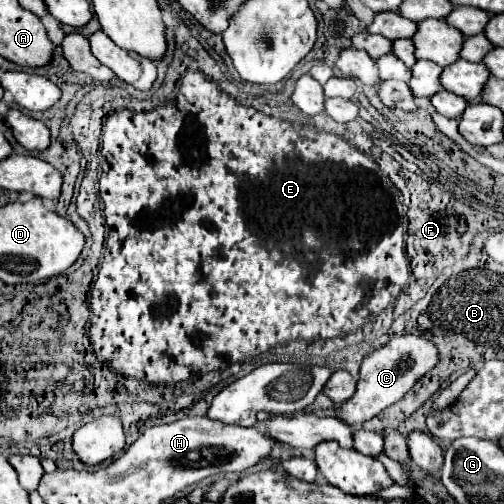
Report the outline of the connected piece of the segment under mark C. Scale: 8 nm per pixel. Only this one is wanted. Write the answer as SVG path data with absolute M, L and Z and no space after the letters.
M418 335L392 337L386 345L374 349L372 353L368 353L368 357L364 357L360 365L358 389L350 401L334 407L336 417L344 419L346 425L350 425L352 429L358 429L364 421L376 417L380 411L400 401L416 385L416 381L422 379L422 375L430 373L430 369L436 367L436 363L438 347L432 341L426 341Z

